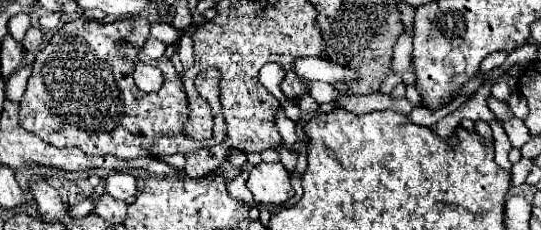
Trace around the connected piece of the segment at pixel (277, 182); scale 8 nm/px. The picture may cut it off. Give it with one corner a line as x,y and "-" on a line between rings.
281,161
259,163
253,167
247,179
247,187
257,203
283,205
295,195
291,187
291,173
283,167

